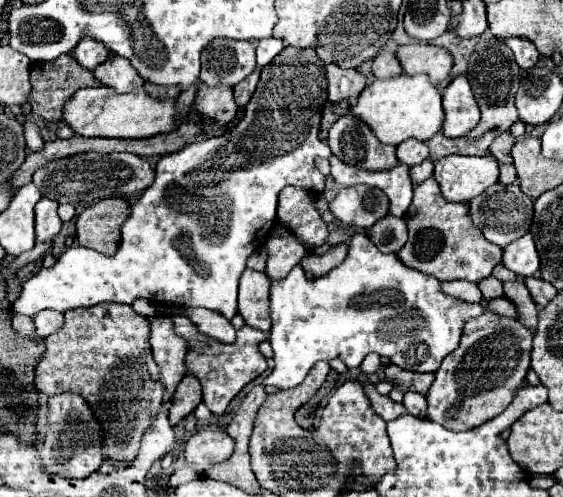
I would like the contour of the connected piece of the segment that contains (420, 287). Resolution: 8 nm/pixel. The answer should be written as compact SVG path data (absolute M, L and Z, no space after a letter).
M354 234L350 238L346 260L340 266L346 272L330 270L328 274L314 278L314 280L306 278L303 268L294 266L284 280L272 282L272 288L270 288L270 308L272 308L270 344L274 350L276 366L270 372L270 376L262 380L264 386L274 386L278 390L290 390L306 378L306 374L318 360L328 362L332 358L340 358L346 362L348 368L358 368L368 352L386 356L392 364L404 370L410 370L410 372L436 372L444 356L448 356L460 346L462 326L470 318L476 318L484 312L482 304L460 302L444 294L440 290L440 280L420 270L404 266L396 254L380 252L364 234Z

